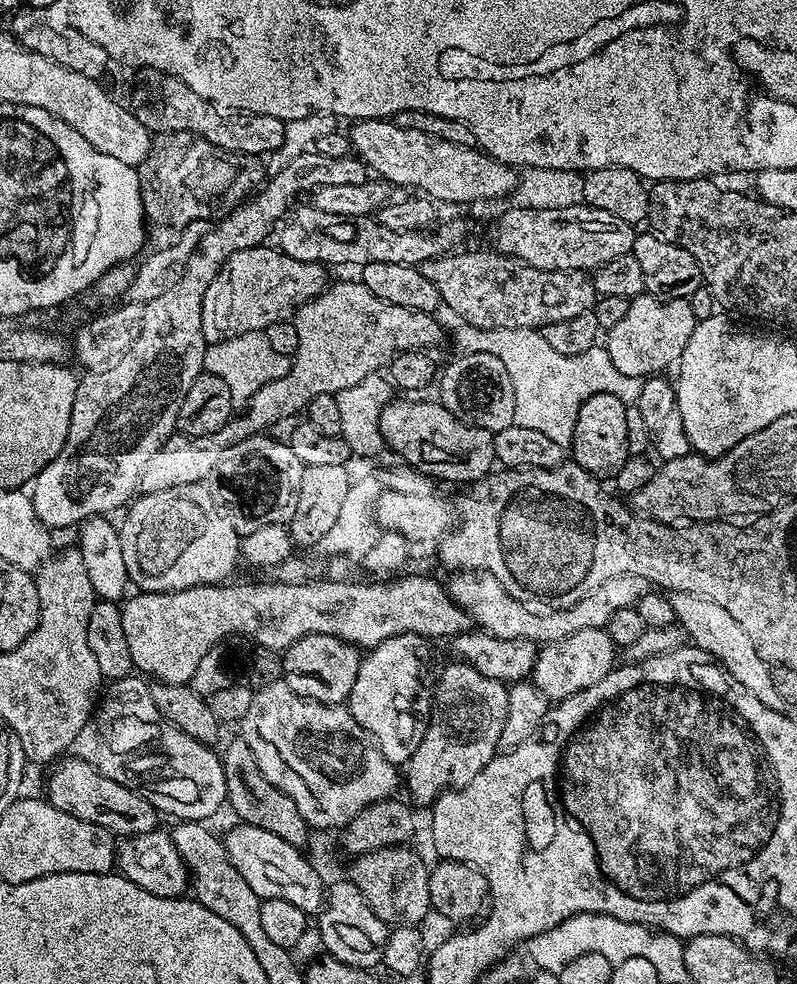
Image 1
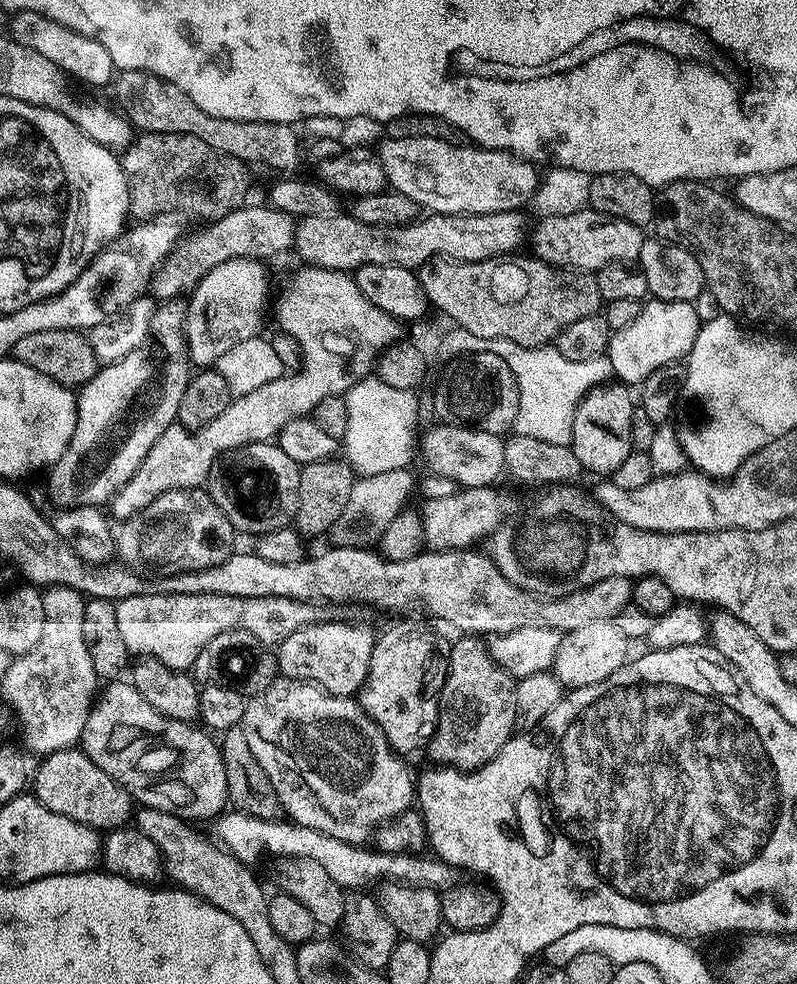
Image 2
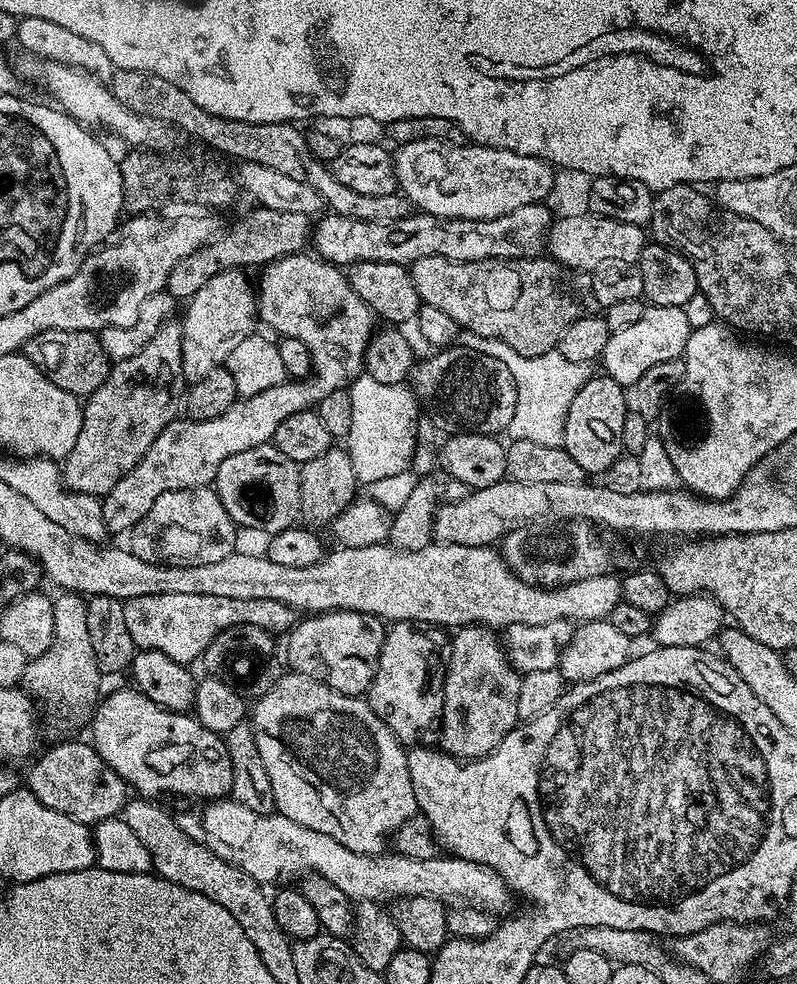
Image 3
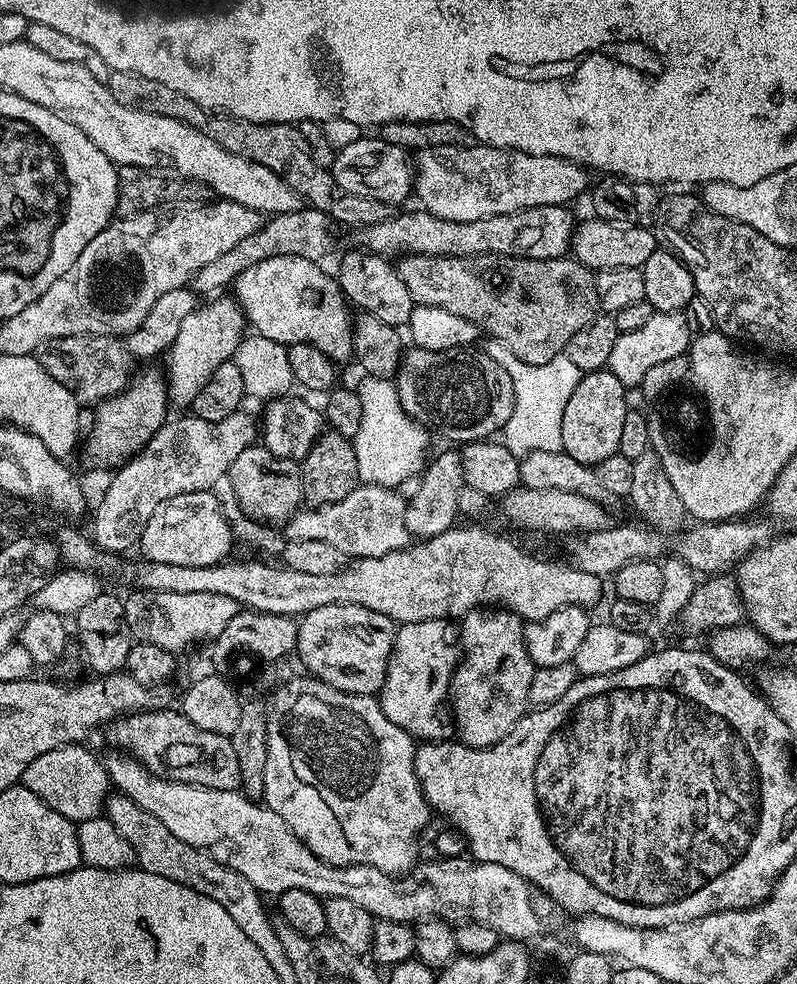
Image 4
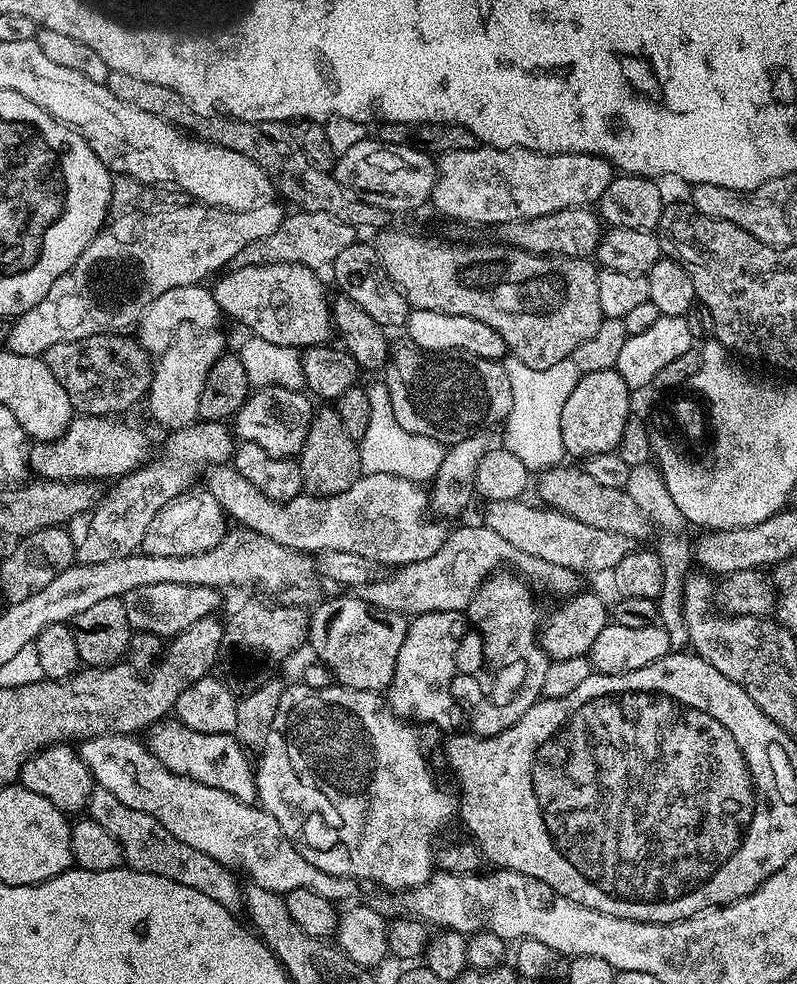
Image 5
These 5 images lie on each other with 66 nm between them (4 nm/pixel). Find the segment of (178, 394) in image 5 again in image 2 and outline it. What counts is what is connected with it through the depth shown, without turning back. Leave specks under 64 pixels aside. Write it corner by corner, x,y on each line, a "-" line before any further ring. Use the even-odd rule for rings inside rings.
246,256
238,258
237,260
227,260
226,262
219,264
218,266
214,266
214,270
210,270
209,272
207,272
207,274
203,276
202,279
200,279
200,283
192,289
190,293
190,299
192,299
192,301
187,301
186,304
186,307
188,309
188,322
186,327
189,332
189,355
192,357
193,365
215,365
216,360
218,358
222,358
222,354
226,354
226,350
230,350
230,346
238,346
238,342
242,342
243,340
251,340
261,335
260,327
262,327
264,324
264,311
266,311
267,308
269,311
270,308
270,302
268,306
268,272
266,269
264,269
264,267
265,265
261,263
261,261

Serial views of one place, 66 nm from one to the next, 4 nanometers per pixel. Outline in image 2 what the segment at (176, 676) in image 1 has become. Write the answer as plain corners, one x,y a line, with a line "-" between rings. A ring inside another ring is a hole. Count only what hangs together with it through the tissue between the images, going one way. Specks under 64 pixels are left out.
138,594
131,596
125,600
115,601
116,613
118,614
118,630
122,630
122,638
126,641
129,653
136,658
147,658
150,660
157,660
166,666
170,666
175,672
182,672
191,669
192,663
198,658
198,654
202,654
202,650
206,650
206,642
214,642
214,638
218,638
218,634
223,632
230,632
239,629
241,633
253,636
256,640
261,640
264,646
275,646
282,643
286,638
290,638
290,634
294,634
294,630
298,630
307,624
317,623
318,616
316,616
317,605
307,600
295,600
294,598
280,598
274,596
266,596
262,598
238,597
230,594

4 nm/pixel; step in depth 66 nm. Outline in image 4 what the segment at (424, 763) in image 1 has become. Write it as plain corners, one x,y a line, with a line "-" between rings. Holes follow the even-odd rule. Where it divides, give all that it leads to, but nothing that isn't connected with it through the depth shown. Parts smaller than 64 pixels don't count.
485,606
467,612
459,621
462,655
452,674
450,707
456,726
455,739
468,748
489,748
529,711
530,682
537,667
526,651
525,621
499,606

